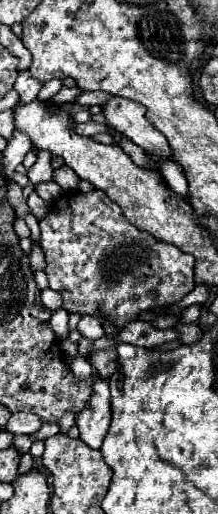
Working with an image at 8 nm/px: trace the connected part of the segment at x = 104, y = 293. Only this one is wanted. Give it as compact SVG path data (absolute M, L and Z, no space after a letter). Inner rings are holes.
M103 191L63 193L41 219L39 245L45 253L49 287L63 297L63 309L113 323L117 331L143 311L167 307L193 291L195 257L127 221L121 207Z

